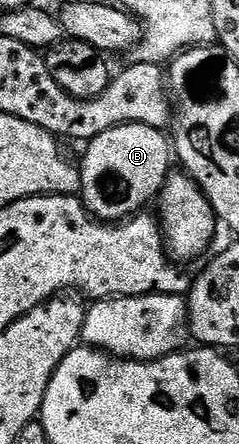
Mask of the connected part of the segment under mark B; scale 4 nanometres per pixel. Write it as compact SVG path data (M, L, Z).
M125 124L101 132L86 143L81 161L81 197L89 213L101 222L121 222L156 201L173 170L173 142L164 131L145 124Z

